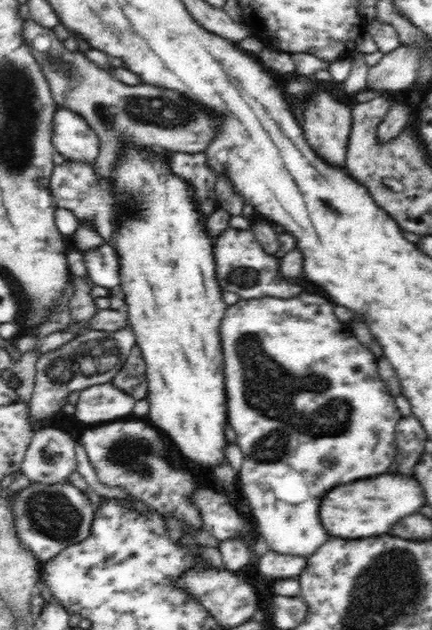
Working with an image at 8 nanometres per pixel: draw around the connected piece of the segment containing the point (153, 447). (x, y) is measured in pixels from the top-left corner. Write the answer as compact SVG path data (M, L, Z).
M132 417L88 426L78 442L84 446L101 484L125 488L133 500L143 502L157 514L171 514L179 522L180 540L183 537L182 524L188 524L196 531L201 528L203 524L201 513L197 505L191 501L191 494L200 486L199 481L191 472L169 464L167 446L157 428L150 422L145 423Z

